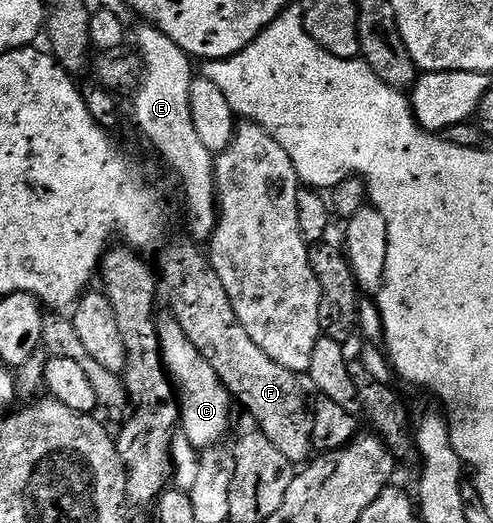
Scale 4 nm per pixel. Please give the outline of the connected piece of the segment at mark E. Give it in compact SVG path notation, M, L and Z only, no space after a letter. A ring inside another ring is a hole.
M141 24L137 30L137 46L145 63L145 76L132 99L137 126L142 136L165 157L166 164L181 177L181 190L185 193L185 206L189 209L189 230L194 234L190 235L198 243L208 243L219 221L219 203L213 171L215 156L199 141L195 120L191 120L194 63L179 44L148 24Z

